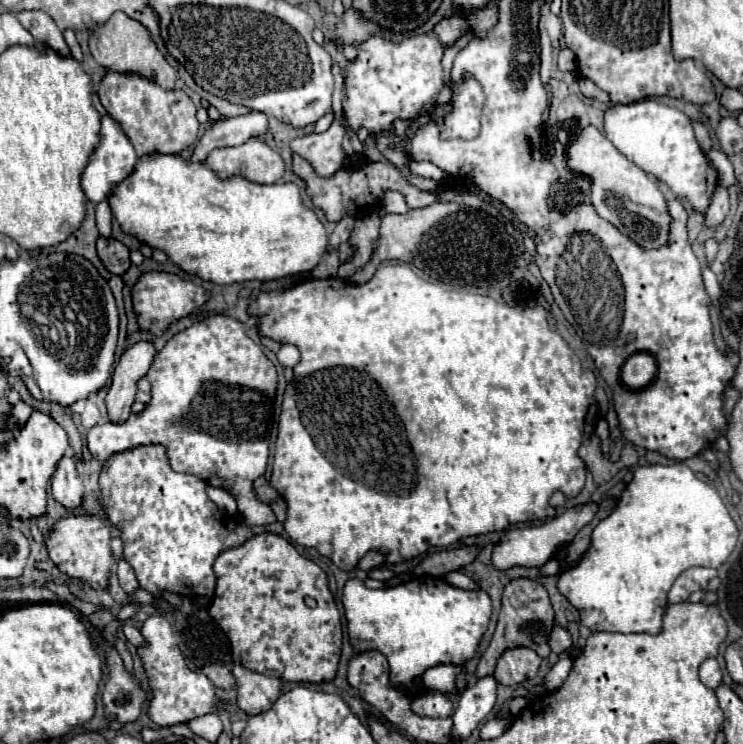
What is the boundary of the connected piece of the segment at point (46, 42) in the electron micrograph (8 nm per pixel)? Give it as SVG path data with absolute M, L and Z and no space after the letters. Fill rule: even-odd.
M37 10L17 12L15 16L35 36L35 40L39 40L43 46L51 46L53 50L57 50L61 54L69 54L69 48L63 40L61 30L57 30L55 22L45 12L37 12Z

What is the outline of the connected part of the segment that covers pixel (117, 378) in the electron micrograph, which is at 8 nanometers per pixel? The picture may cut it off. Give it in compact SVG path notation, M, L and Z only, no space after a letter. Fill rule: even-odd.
M139 340L121 354L105 398L111 422L127 420L131 412L131 404L135 402L137 382L149 372L155 354L157 350L149 340Z

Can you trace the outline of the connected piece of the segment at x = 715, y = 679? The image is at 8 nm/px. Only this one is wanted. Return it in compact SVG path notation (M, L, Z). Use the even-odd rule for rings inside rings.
M709 658L701 664L699 668L699 676L701 676L701 682L709 688L717 688L721 684L721 668L717 664L715 658Z

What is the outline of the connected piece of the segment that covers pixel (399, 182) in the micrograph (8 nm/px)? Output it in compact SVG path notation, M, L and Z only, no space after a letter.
M293 154L293 166L291 168L305 182L307 196L311 198L311 202L317 208L321 208L325 212L325 218L329 222L339 222L345 216L361 218L363 214L367 214L371 210L371 204L373 204L373 210L377 210L379 204L381 204L381 200L383 200L383 194L387 190L401 192L405 196L405 202L407 202L409 208L429 206L429 204L433 204L437 200L437 196L433 192L421 192L419 188L415 188L413 184L409 184L391 162L365 160L365 162L357 164L357 166L343 166L333 176L325 178L325 176L319 176L315 172L315 168L305 158L301 158L299 154Z

